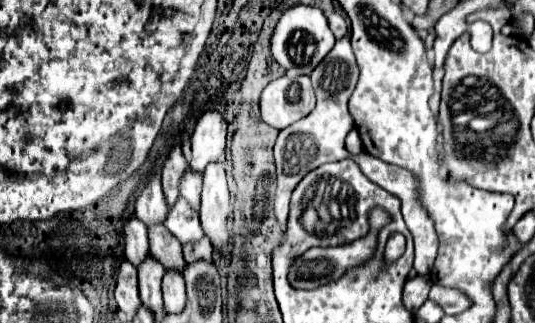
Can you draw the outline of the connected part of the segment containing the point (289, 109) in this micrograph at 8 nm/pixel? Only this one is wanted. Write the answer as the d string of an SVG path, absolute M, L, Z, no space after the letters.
M281 76L261 94L261 118L281 130L307 116L315 106L309 76Z

